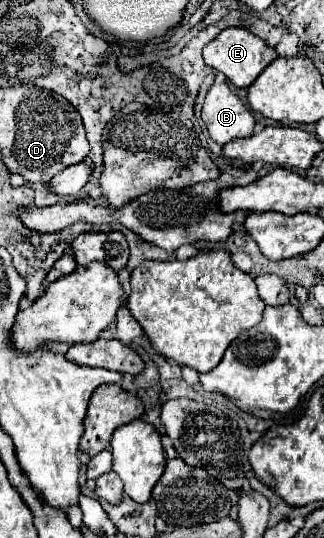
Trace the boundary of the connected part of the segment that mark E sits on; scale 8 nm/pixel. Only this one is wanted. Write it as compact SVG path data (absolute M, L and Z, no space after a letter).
M230 27L230 29L224 29L214 41L210 41L206 47L204 47L204 61L208 67L224 73L234 87L250 87L256 77L262 73L262 69L266 69L274 59L278 57L276 49L268 47L264 39L252 35L248 29L242 29L242 27Z

